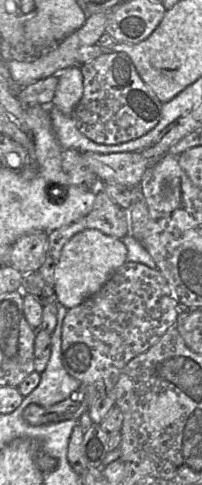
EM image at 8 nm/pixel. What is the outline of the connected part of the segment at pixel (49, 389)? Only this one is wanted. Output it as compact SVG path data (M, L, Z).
M56 300L57 324L51 335L51 355L46 369L41 373L39 385L22 400L18 408L26 408L35 403L51 406L68 399L72 393L79 391L81 383L71 377L65 370L61 356L61 338L63 320L68 309Z

